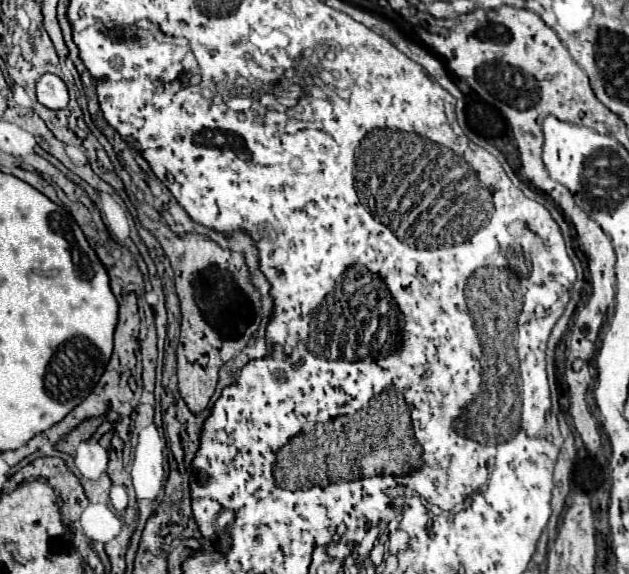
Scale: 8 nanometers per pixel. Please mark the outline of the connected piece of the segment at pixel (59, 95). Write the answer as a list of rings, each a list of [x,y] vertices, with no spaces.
[[[45,73],[37,81],[37,101],[49,109],[63,109],[69,103],[69,93],[65,83],[51,73]]]

